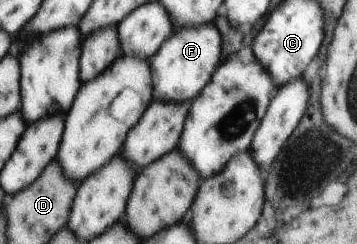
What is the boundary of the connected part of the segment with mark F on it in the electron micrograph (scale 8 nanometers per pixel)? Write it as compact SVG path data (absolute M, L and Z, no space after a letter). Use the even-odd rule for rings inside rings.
M198 24L176 29L149 57L152 68L152 100L182 104L191 102L206 86L216 71L220 56L220 36L214 24Z

